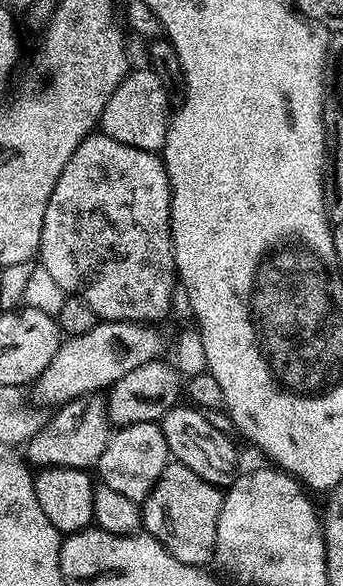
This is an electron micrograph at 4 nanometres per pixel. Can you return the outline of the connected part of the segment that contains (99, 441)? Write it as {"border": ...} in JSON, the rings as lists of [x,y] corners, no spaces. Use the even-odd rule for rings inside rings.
{"border":[[[102,392],[86,393],[58,406],[48,416],[45,425],[26,443],[25,457],[39,469],[50,469],[56,465],[66,469],[90,470],[98,466],[112,432],[113,426],[107,420],[106,396]]]}

